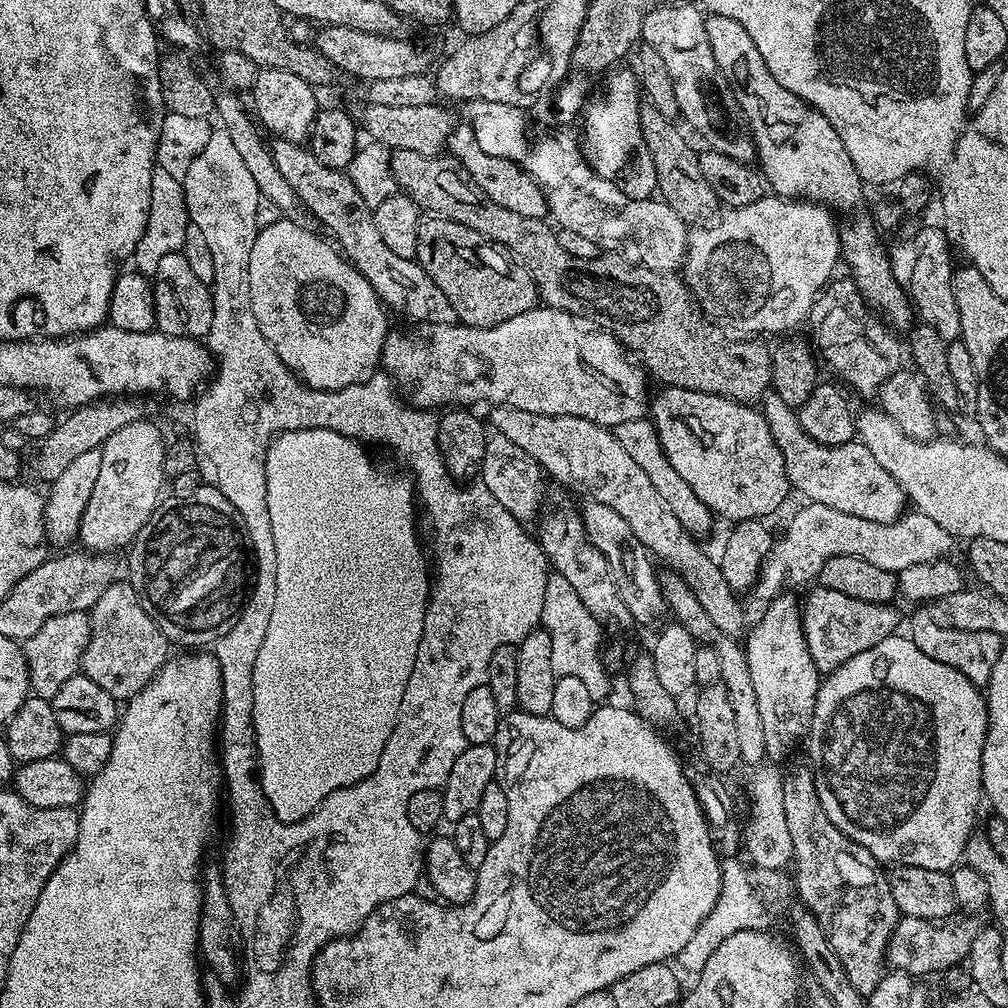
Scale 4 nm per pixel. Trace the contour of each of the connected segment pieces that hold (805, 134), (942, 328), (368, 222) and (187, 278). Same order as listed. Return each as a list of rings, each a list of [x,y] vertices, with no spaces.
[[[709,15],[707,22],[714,58],[739,95],[744,117],[756,143],[758,168],[771,191],[785,198],[822,204],[837,213],[858,207],[866,185],[850,154],[846,154],[838,130],[834,130],[817,108],[798,98],[798,94],[790,94],[790,90],[770,74],[762,54],[758,54],[758,46],[754,46],[754,38],[746,34],[746,26],[725,16]]]
[[[928,224],[918,229],[912,240],[912,273],[906,279],[906,291],[919,323],[932,327],[947,342],[960,339],[962,326],[962,318],[958,318],[958,302],[954,302],[952,252],[953,245],[943,227]]]
[[[276,138],[271,141],[270,147],[274,166],[278,166],[282,178],[290,182],[300,203],[319,223],[321,220],[332,231],[331,239],[342,249],[348,263],[363,274],[370,286],[374,286],[384,305],[389,309],[405,312],[412,320],[429,320],[427,323],[432,326],[457,323],[457,316],[449,299],[442,294],[441,287],[430,275],[426,274],[426,270],[416,260],[394,254],[394,250],[390,250],[386,247],[386,242],[382,242],[378,226],[374,226],[374,210],[366,206],[366,202],[362,202],[362,194],[354,190],[347,171],[322,166],[322,162],[318,162],[315,154],[304,144]]]
[[[182,252],[166,255],[158,264],[157,272],[151,277],[155,327],[170,336],[207,337],[210,322],[214,322],[212,289],[190,270]]]

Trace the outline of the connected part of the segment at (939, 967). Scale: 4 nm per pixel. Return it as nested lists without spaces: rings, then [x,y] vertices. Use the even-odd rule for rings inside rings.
[[[901,915],[896,928],[889,936],[887,967],[905,972],[910,977],[919,978],[919,976],[928,976],[931,972],[943,974],[950,967],[963,965],[968,959],[968,951],[974,938],[980,933],[982,924],[981,921],[976,921],[979,920],[976,918],[960,919],[964,920],[937,922]]]

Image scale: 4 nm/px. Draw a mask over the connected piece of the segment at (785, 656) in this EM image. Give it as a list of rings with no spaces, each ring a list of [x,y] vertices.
[[[781,594],[775,600],[767,601],[768,609],[761,614],[752,633],[750,628],[746,643],[750,679],[754,682],[762,730],[766,734],[766,757],[772,762],[786,759],[795,750],[796,743],[807,737],[822,679],[804,637],[801,605],[788,595],[792,594]]]

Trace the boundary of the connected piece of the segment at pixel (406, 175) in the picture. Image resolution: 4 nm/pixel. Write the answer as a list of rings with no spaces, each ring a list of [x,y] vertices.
[[[395,150],[392,153],[392,169],[397,189],[403,195],[409,196],[425,213],[465,224],[477,231],[485,241],[507,250],[520,261],[532,273],[539,299],[547,307],[570,312],[574,316],[585,318],[601,316],[602,319],[608,320],[607,327],[612,335],[629,353],[639,357],[643,367],[653,377],[656,375],[661,380],[659,382],[661,385],[718,394],[722,398],[730,398],[740,404],[753,406],[759,405],[768,395],[772,388],[770,348],[764,344],[758,344],[754,341],[757,339],[754,338],[731,340],[716,325],[719,323],[706,315],[694,293],[688,289],[679,275],[655,272],[652,269],[629,264],[623,256],[615,254],[602,254],[593,260],[574,258],[574,254],[566,254],[566,250],[562,250],[562,242],[558,242],[551,223],[534,218],[522,218],[522,214],[514,214],[514,210],[506,210],[506,206],[498,206],[494,198],[490,198],[475,184],[465,179],[459,167],[453,166],[440,156],[418,154],[418,150]]]

